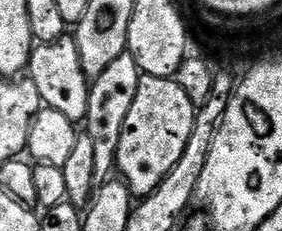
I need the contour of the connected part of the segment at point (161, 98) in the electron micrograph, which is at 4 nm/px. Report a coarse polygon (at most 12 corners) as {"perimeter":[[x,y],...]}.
{"perimeter":[[143,74],[115,166],[148,198],[181,160],[197,108]]}

